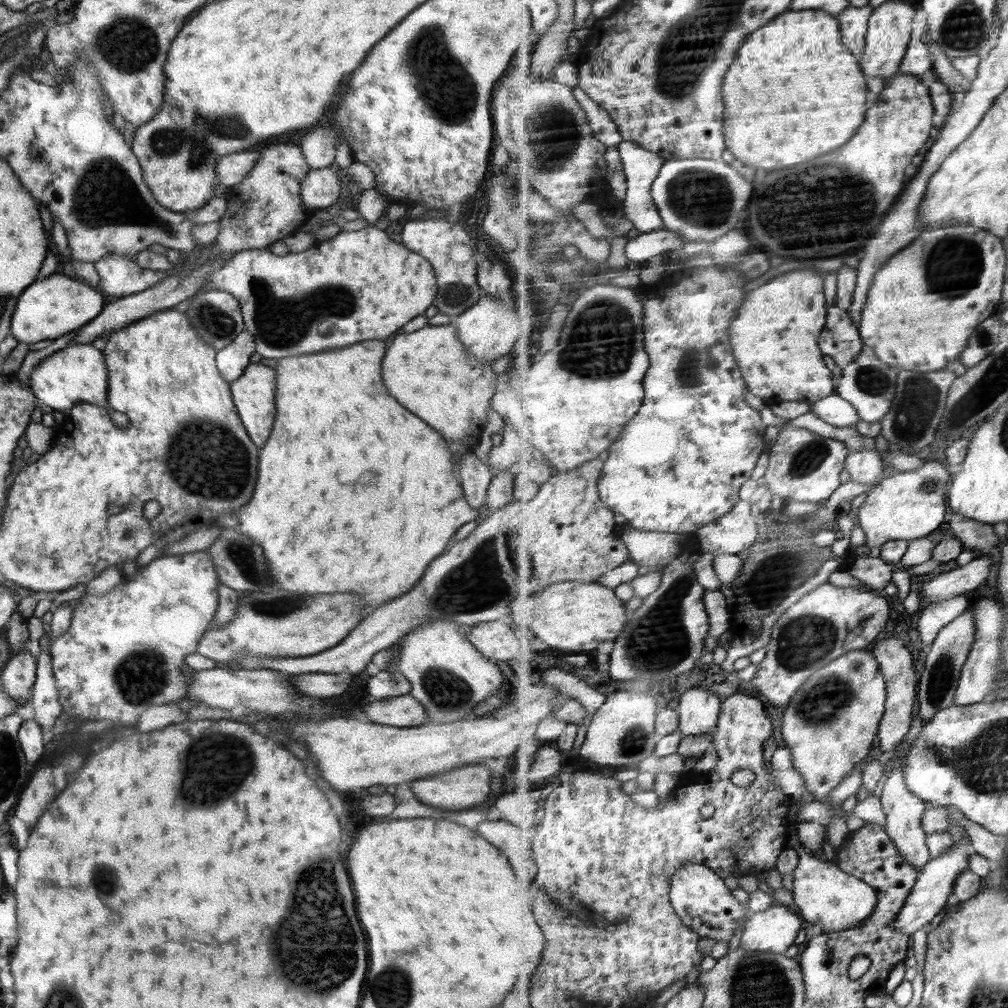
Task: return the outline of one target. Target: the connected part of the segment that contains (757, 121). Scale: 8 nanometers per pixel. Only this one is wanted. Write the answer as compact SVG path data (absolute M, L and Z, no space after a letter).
M822 8L789 10L744 44L740 60L736 60L732 72L728 72L723 94L728 100L728 114L732 114L726 118L728 148L742 162L768 170L790 168L838 150L858 134L868 112L868 77L861 61L844 46L842 32L839 17Z

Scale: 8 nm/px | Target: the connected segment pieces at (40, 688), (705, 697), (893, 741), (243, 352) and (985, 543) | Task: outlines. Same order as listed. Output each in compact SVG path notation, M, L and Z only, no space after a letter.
M40 651L37 671L32 685L30 704L34 708L34 720L41 726L44 734L52 734L57 718L63 713L60 706L56 679L53 673L52 657L46 651Z
M694 687L679 702L681 723L679 729L684 736L716 732L723 710L720 696L712 690Z
M890 637L883 638L881 643L873 650L876 658L883 665L883 672L888 677L888 712L883 718L883 724L880 729L880 740L878 747L883 752L894 750L912 730L912 718L919 711L919 684L916 671L914 671L915 662L912 656L912 650L908 648L907 642L902 638Z
M243 330L226 348L216 353L216 364L222 378L228 383L240 378L254 352L255 340L247 330Z
M956 512L949 524L963 546L979 551L979 554L988 554L1000 544L1000 536L996 534L992 524L967 518Z

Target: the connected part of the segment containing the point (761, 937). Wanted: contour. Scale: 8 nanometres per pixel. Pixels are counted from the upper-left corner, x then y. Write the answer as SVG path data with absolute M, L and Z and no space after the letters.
M774 905L764 912L750 913L741 946L752 951L786 954L804 928L804 918L795 908Z

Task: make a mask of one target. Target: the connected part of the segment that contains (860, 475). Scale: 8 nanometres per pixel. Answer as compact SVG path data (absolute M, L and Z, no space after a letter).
M872 449L852 450L846 466L852 480L862 484L878 482L884 472L885 460L882 458L882 454Z

